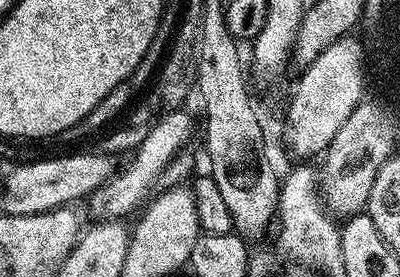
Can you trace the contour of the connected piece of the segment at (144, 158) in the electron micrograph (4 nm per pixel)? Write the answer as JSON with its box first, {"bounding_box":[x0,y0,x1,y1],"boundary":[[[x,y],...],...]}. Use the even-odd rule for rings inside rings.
{"bounding_box":[88,110,194,221],"boundary":[[[186,110],[170,112],[157,117],[153,121],[151,132],[144,138],[142,144],[133,150],[134,161],[123,172],[122,169],[115,171],[114,175],[89,197],[88,203],[90,203],[91,210],[95,212],[95,217],[105,218],[107,221],[117,221],[119,218],[126,218],[133,208],[139,209],[151,195],[150,187],[159,183],[166,165],[185,149],[182,147],[193,136],[194,120],[186,113]]]}

